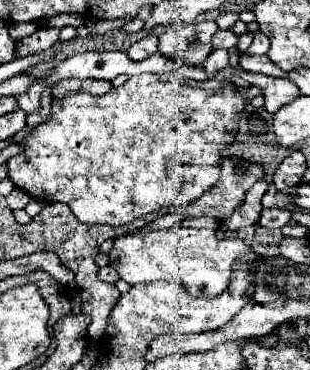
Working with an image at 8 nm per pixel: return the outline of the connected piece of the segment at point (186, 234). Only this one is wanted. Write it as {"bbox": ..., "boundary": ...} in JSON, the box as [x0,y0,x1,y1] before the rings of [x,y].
{"bbox":[109,216,257,298],"boundary":[[[201,216],[201,218],[185,218],[181,224],[155,230],[155,232],[133,232],[115,238],[113,250],[109,252],[109,266],[113,266],[121,280],[135,286],[141,282],[181,282],[191,296],[197,298],[213,298],[225,292],[229,286],[229,278],[233,272],[233,264],[241,260],[241,256],[257,256],[241,238],[223,238],[217,240],[215,230],[219,222]]]}

